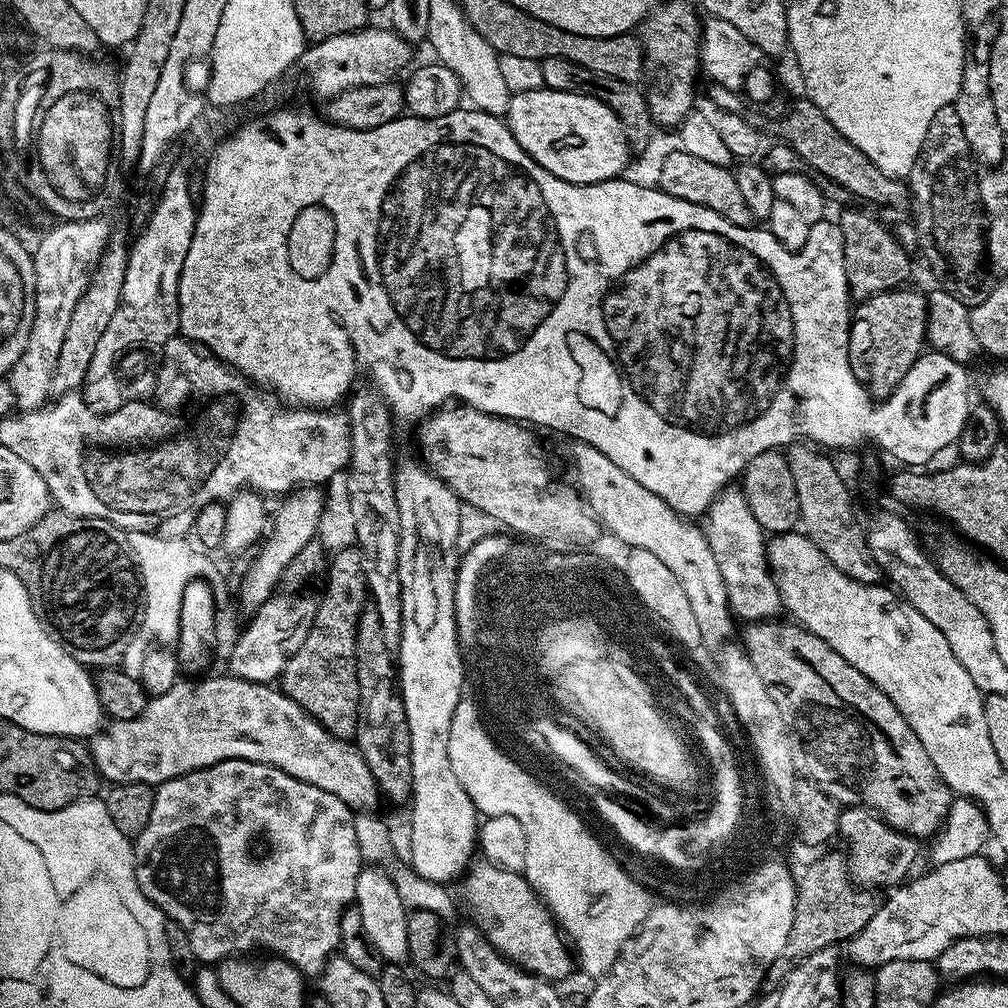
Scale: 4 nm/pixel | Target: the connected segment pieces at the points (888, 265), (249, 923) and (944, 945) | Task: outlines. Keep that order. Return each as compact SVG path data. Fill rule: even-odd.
M844 212L838 217L838 223L844 236L844 273L848 279L848 295L853 301L869 300L874 294L901 287L909 279L914 268L913 262L908 261L909 253L882 221L875 220L868 212Z
M223 760L209 768L203 768L197 772L187 772L185 776L167 780L166 783L159 785L159 787L155 789L155 793L154 810L150 810L150 822L146 822L146 830L142 830L142 834L135 837L134 840L134 851L136 853L136 881L138 882L140 889L146 894L146 898L152 901L152 903L164 913L167 919L178 922L178 926L182 926L182 930L188 935L192 953L196 956L197 961L199 961L201 965L212 966L219 961L239 957L241 954L255 953L252 952L255 948L265 948L265 950L268 951L265 953L275 954L279 959L287 960L289 964L293 964L293 966L305 977L319 977L320 973L324 970L324 965L328 963L330 957L335 953L332 951L337 951L337 949L340 948L340 918L344 915L349 905L356 899L356 879L358 878L360 871L362 871L362 857L360 855L360 847L358 846L358 838L356 837L356 821L354 819L353 809L347 808L334 794L330 794L318 786L310 786L306 782L302 782L298 778L294 778L290 774L278 770L274 766L266 766L265 764L259 764L258 762L250 762L249 760ZM255 832L261 832L261 834L264 835L265 842L268 843L268 853L266 853L261 860L251 860L251 858L248 857L248 839L250 839Z
M983 855L958 858L954 862L929 867L925 876L909 879L887 893L888 901L881 903L866 922L866 926L847 941L848 956L852 964L861 969L875 970L886 962L895 960L935 961L952 943L962 936L995 936L1003 933L1004 896L1006 889L1001 884L1001 873L992 869L992 864Z

